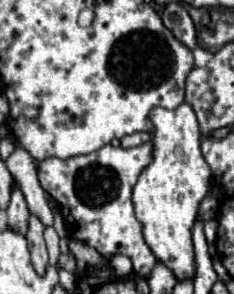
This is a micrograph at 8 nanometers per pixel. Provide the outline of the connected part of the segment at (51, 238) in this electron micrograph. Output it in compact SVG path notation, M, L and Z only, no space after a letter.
M46 226L44 228L44 240L46 240L46 246L48 246L48 254L50 254L50 264L56 264L58 256L60 256L60 248L58 248L58 234L52 226Z

